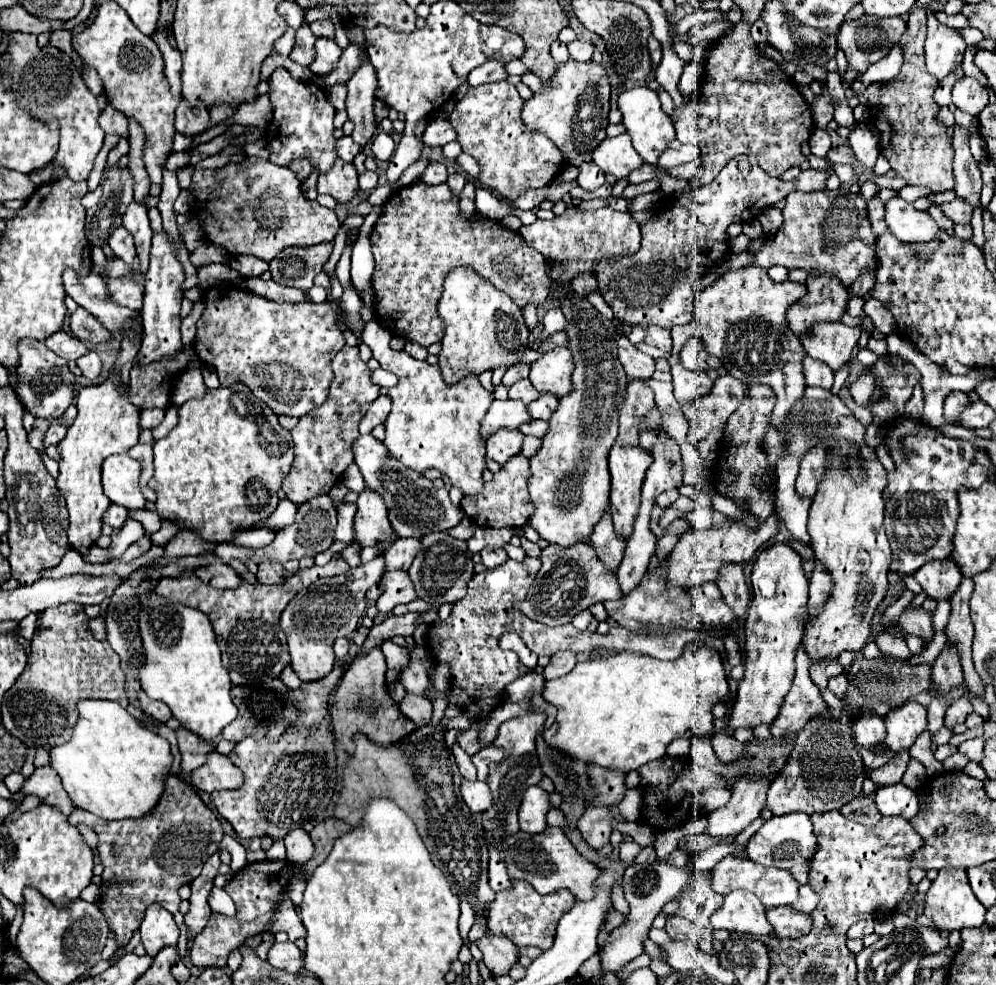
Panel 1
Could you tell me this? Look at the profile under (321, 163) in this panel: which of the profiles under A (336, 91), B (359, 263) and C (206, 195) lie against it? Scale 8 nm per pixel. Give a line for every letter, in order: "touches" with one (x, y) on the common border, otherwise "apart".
A: touches (330, 101)
B: apart
C: touches (277, 164)

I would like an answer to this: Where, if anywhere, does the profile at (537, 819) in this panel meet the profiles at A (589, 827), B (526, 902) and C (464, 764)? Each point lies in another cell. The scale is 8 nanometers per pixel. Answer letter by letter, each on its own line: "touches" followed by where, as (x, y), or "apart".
A: apart
B: apart
C: apart

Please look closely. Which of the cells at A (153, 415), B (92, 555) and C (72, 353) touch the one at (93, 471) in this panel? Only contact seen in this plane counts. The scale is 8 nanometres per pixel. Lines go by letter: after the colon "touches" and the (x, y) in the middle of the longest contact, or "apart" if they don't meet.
A: touches (139, 420)
B: touches (87, 549)
C: apart

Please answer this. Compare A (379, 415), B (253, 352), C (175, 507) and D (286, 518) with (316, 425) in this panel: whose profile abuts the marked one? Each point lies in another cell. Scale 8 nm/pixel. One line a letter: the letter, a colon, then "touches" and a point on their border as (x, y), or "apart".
A: touches (366, 412)
B: touches (329, 386)
C: touches (293, 458)
D: touches (291, 501)

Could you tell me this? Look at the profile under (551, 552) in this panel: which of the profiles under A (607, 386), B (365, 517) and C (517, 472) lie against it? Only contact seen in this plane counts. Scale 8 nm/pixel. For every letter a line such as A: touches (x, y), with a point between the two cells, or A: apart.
A: touches (570, 545)
B: apart
C: apart

